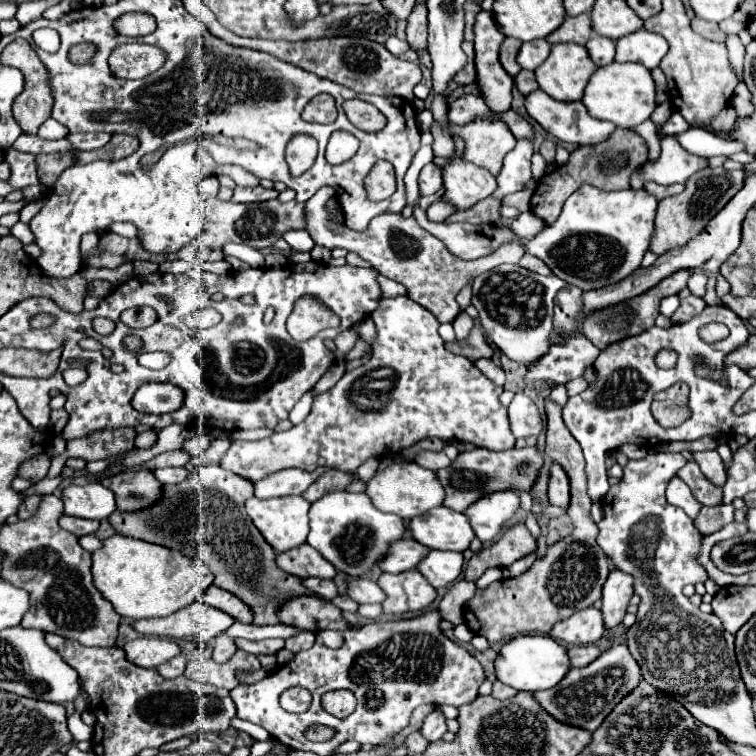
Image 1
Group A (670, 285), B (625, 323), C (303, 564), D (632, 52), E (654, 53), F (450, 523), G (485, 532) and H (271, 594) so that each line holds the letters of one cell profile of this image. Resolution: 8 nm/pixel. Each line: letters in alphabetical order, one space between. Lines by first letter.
A B
C
D E
F
G
H

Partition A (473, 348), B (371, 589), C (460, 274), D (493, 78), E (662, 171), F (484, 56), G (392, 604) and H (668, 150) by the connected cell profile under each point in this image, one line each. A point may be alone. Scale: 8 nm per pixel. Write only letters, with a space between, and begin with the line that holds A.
A
B
C
D F
E H
G

